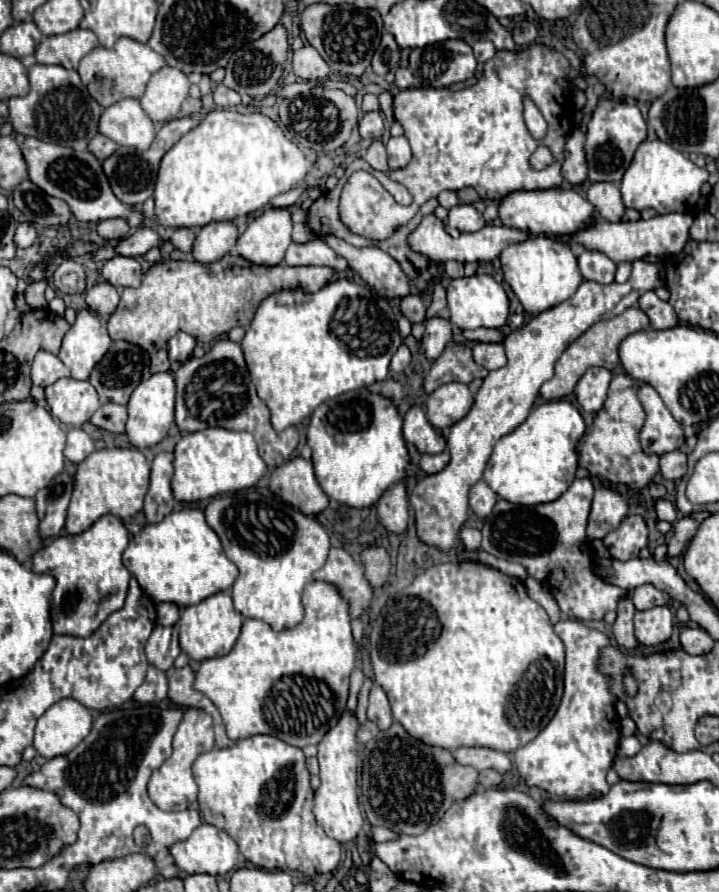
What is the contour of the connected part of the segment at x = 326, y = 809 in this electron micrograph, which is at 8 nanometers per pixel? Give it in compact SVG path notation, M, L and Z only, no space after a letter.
M344 711L342 719L332 727L324 739L318 743L318 763L320 763L320 787L316 789L314 797L314 815L316 821L322 823L328 837L346 843L356 839L362 829L362 813L358 807L357 779L358 779L358 741L356 741L358 721L354 711Z

